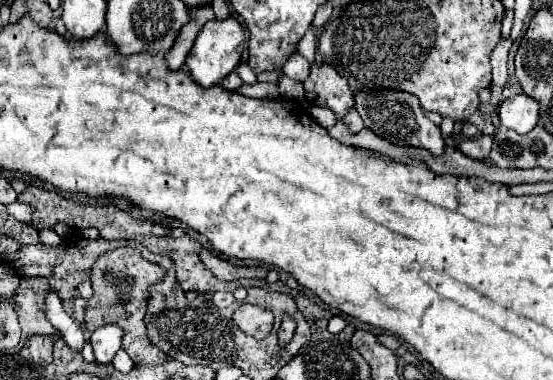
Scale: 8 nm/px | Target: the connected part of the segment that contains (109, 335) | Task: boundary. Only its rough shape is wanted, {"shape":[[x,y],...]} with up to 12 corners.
{"shape":[[114,324],[90,336],[96,362],[110,362],[124,330]]}

